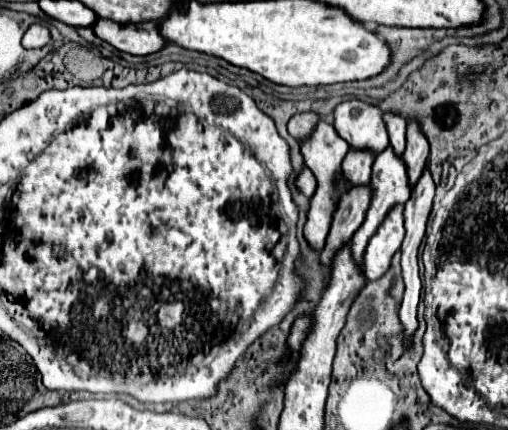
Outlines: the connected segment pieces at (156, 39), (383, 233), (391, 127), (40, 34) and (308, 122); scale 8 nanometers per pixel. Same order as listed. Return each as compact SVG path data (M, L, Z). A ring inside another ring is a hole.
M99 19L91 27L95 35L119 51L131 55L149 55L165 45L155 21L143 21L139 25L119 25L115 21Z
M397 205L389 211L389 215L379 225L377 233L369 239L369 245L365 249L363 267L365 267L365 277L369 281L379 279L389 269L391 257L401 247L403 237L405 237L403 207Z
M387 111L383 115L383 119L385 119L385 125L387 125L389 143L395 149L395 153L401 155L403 149L405 149L405 125L407 125L405 119L399 113L395 113L395 111Z
M31 25L25 35L23 35L23 47L27 49L37 49L37 47L43 47L51 41L49 37L49 29L43 27L43 25Z
M299 113L299 115L293 115L291 121L289 121L289 133L295 139L305 141L309 137L309 133L313 133L317 123L319 123L319 115L317 113Z

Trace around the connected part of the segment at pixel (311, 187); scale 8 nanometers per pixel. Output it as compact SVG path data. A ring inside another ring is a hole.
M303 169L303 173L297 177L297 187L303 191L305 197L311 197L315 195L315 189L317 189L317 179L315 175L311 173L311 169Z

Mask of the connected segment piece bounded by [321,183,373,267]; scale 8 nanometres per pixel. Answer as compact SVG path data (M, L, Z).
M369 183L353 185L345 193L341 193L333 221L331 221L331 229L327 235L327 243L321 253L321 263L325 267L331 265L331 257L335 255L335 249L339 249L343 241L349 241L355 229L359 229L359 225L363 223L363 217L369 209L371 195L373 195L373 189Z

